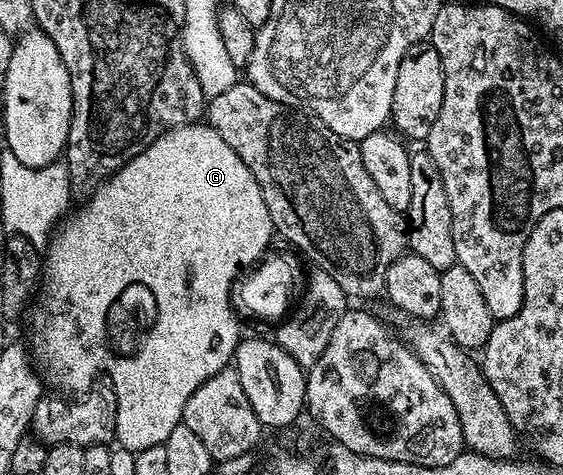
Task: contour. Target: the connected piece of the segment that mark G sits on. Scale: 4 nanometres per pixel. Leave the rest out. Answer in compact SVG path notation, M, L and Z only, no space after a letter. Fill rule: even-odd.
M207 123L181 125L177 129L170 129L159 139L155 139L155 143L148 145L142 153L135 155L135 159L128 161L115 176L107 178L98 189L88 194L86 201L89 202L82 209L74 208L58 224L44 250L43 280L39 286L41 318L33 325L31 353L44 380L57 388L54 390L65 395L81 395L86 392L85 385L81 382L81 369L109 372L109 377L113 380L111 397L117 402L115 441L120 448L129 449L134 454L147 447L164 445L167 435L171 435L171 431L182 424L187 399L191 399L191 395L195 395L198 387L211 379L211 375L223 371L234 360L237 344L243 340L243 333L240 325L242 322L234 310L230 293L242 272L241 265L256 266L266 256L269 240L275 237L275 230L255 175L251 175L247 163L243 163L243 159L239 159L239 155L231 151L231 147L227 147L227 143L223 143L221 136Z

